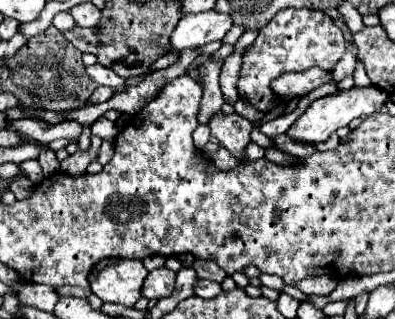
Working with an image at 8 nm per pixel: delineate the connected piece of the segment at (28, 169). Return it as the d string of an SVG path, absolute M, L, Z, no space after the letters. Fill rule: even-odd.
M30 159L19 164L24 177L32 180L34 184L42 181L42 168L36 159Z

